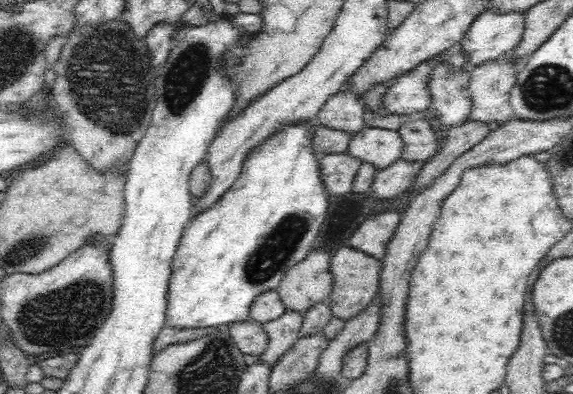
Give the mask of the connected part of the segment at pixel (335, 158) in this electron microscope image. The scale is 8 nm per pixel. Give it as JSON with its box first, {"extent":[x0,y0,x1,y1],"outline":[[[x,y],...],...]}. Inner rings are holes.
{"extent":[320,152,362,196],"outline":[[[348,152],[320,155],[322,181],[330,196],[353,192],[353,185],[362,160]]]}

